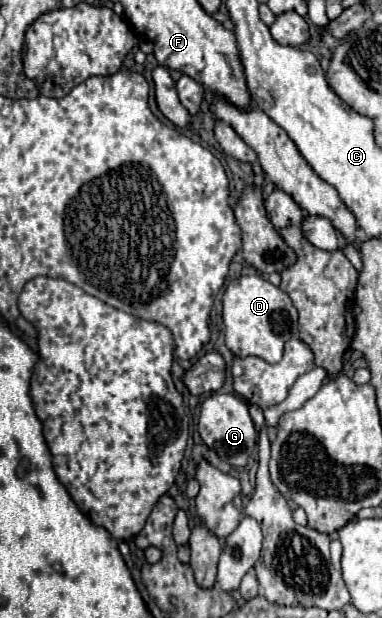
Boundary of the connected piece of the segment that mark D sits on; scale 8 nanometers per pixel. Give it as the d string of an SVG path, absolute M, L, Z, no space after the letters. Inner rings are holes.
M239 276L227 284L223 294L223 324L225 324L225 344L235 356L259 356L271 364L279 362L283 356L283 346L289 338L297 336L297 310L291 304L291 298L271 282L261 276Z

